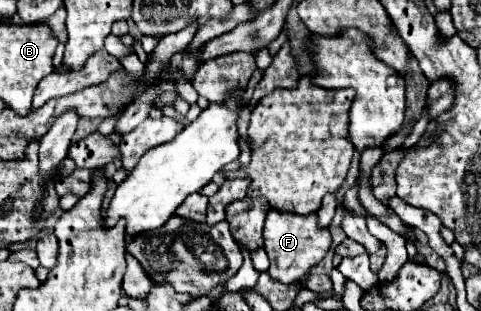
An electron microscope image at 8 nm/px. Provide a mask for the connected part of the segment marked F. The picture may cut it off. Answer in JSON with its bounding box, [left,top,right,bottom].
[264,210,332,284]

